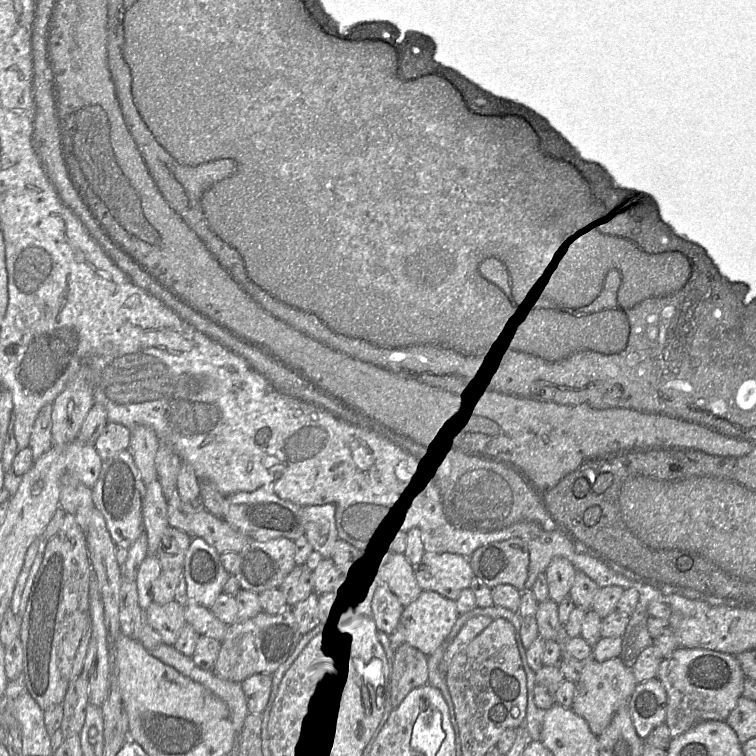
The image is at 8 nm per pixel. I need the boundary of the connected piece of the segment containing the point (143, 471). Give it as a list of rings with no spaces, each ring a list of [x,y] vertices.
[[[139,425],[130,430],[129,451],[146,485],[158,479],[155,466],[158,448],[159,438],[150,427]]]

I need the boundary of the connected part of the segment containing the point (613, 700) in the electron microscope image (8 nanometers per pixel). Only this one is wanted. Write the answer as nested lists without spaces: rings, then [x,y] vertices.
[[[620,657],[604,662],[590,658],[584,662],[581,676],[576,682],[571,709],[588,723],[593,734],[599,736],[610,724],[615,712],[627,705],[637,684],[632,668],[625,666]]]

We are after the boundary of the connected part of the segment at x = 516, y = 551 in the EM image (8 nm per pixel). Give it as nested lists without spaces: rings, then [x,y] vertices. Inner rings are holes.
[[[520,538],[492,542],[469,557],[473,574],[489,588],[508,584],[524,590],[528,576],[529,551]]]

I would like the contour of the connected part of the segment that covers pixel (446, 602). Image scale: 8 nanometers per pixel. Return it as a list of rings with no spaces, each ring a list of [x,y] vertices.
[[[422,591],[414,602],[404,608],[397,631],[402,633],[404,642],[430,656],[446,639],[458,616],[456,601],[435,591]]]

